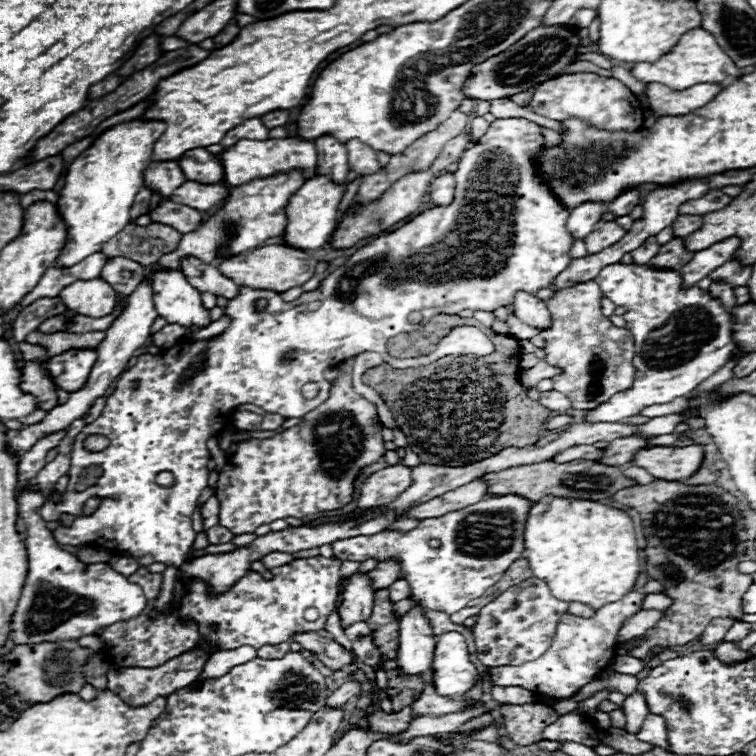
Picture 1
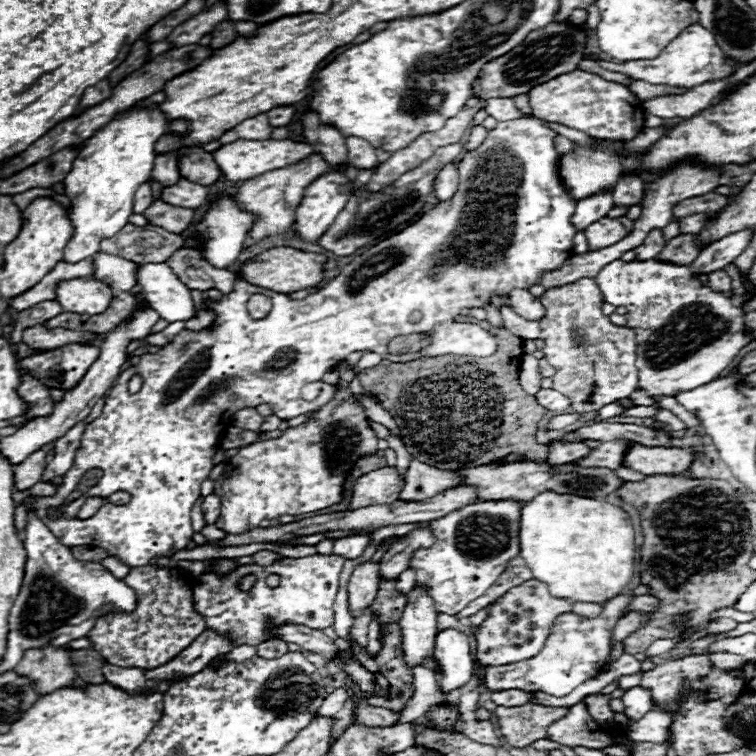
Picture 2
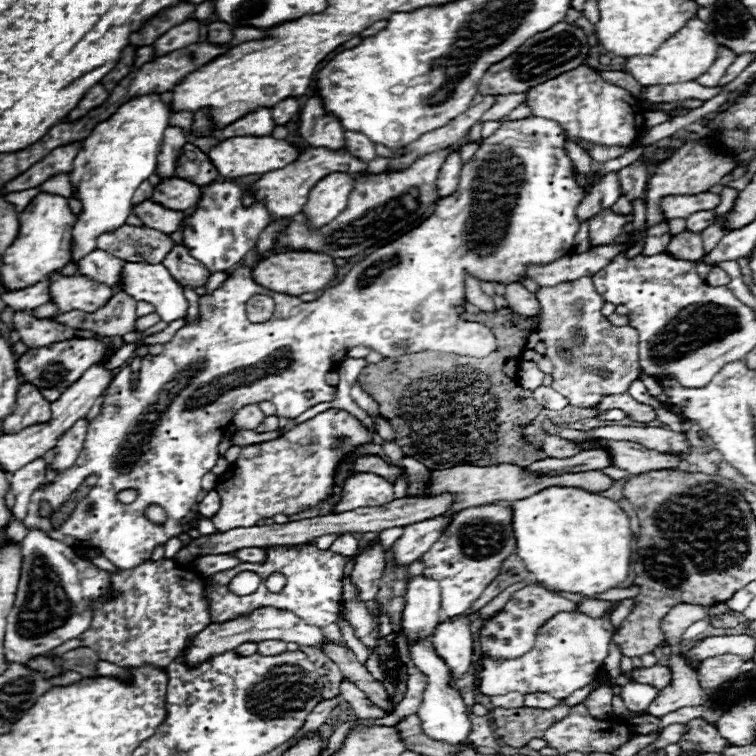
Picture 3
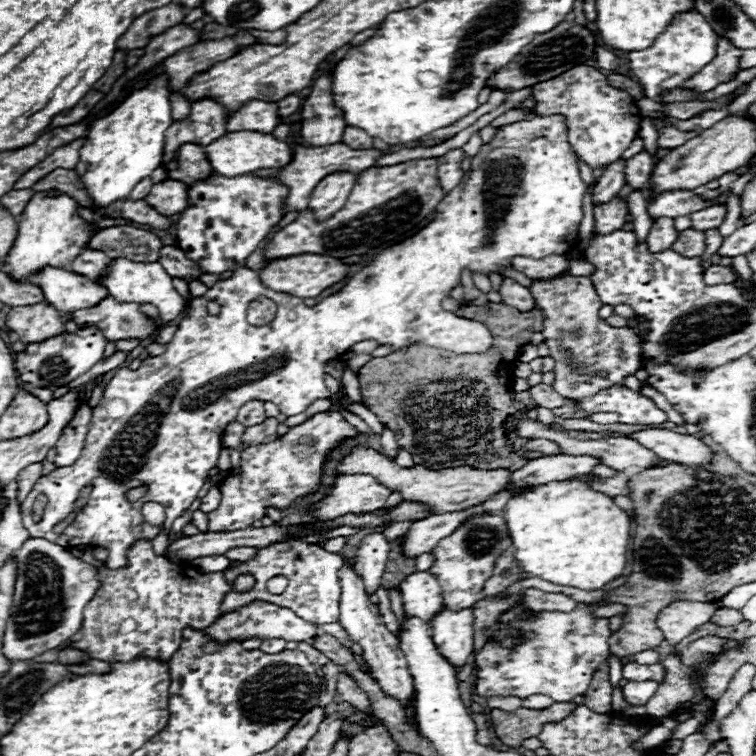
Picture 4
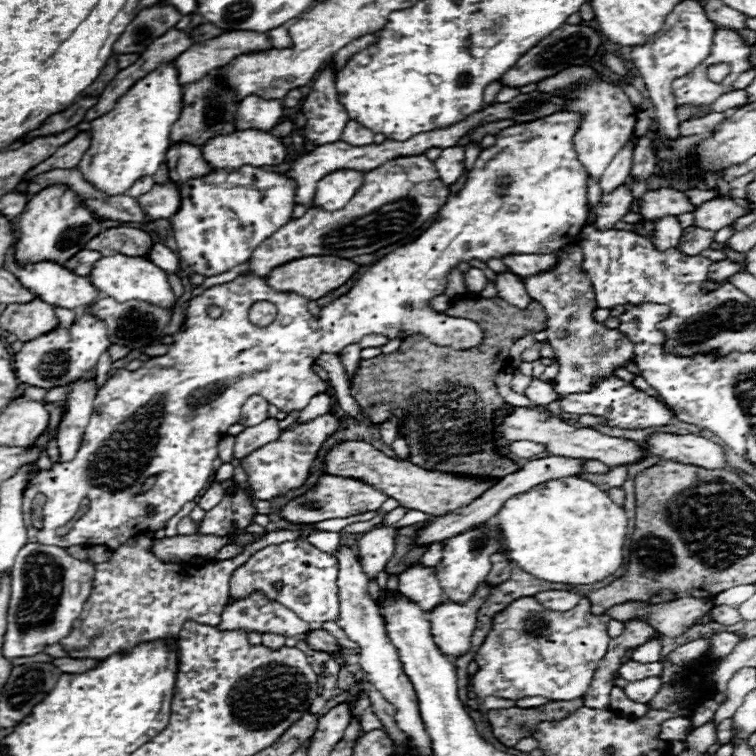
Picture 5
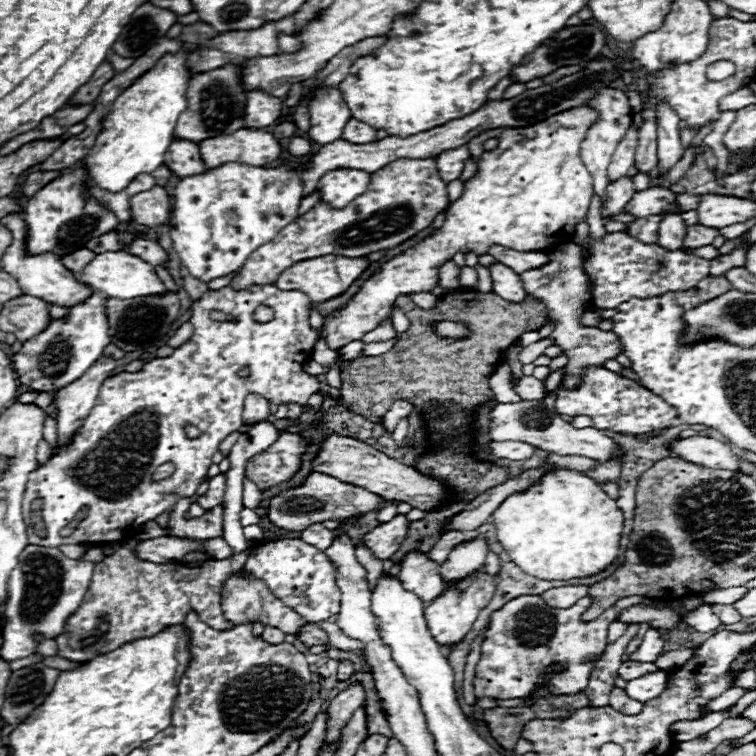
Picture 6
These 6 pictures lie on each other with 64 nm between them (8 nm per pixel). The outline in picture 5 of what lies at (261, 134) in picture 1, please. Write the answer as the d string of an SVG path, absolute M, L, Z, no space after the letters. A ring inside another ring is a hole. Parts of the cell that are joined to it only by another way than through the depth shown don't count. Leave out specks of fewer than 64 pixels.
M256 94L246 96L236 112L238 130L272 130L282 118L282 100L264 100Z

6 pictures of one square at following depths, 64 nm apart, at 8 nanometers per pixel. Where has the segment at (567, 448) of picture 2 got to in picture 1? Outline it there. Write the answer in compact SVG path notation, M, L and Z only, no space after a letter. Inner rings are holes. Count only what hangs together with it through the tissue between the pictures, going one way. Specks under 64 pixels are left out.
M580 444L578 448L568 448L566 452L560 452L558 456L554 456L554 462L572 462L572 460L598 460L602 456L600 448L588 446L588 444Z

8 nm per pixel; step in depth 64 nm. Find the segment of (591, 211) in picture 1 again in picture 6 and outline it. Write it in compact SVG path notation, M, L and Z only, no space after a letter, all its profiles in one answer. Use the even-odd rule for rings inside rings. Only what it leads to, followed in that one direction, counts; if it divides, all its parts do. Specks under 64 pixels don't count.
M634 122L630 124L626 136L620 140L614 156L612 156L612 162L608 166L608 178L610 182L614 182L616 178L624 176L632 164L634 164L634 156L636 156L636 146L638 146L638 128L634 126Z

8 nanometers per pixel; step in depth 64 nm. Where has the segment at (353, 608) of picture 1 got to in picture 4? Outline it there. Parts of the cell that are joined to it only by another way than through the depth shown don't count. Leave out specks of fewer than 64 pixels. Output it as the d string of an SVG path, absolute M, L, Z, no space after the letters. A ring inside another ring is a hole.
M382 532L366 534L360 540L360 548L354 562L358 574L364 578L368 594L372 594L378 588L388 562L388 554L390 554L390 542Z

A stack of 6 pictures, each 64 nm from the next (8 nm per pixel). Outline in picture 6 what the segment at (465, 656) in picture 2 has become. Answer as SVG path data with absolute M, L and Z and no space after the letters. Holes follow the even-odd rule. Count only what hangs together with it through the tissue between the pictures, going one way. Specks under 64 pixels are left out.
M478 572L478 576L470 576L462 588L456 584L448 584L448 588L442 592L442 596L438 596L438 600L432 600L424 608L424 618L428 622L428 628L430 628L430 634L434 636L434 640L438 644L448 646L448 644L464 638L466 632L472 628L474 620L478 618L480 610L492 600L494 590L496 590L496 576L490 576L488 572Z

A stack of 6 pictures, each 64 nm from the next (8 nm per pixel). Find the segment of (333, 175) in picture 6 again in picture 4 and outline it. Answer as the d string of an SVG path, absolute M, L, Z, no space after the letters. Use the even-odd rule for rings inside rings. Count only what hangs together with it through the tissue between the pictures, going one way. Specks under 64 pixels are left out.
M334 172L334 176L326 176L326 180L322 180L318 188L314 188L308 208L314 210L316 218L320 220L332 216L346 204L356 178L358 176L354 176L352 172Z

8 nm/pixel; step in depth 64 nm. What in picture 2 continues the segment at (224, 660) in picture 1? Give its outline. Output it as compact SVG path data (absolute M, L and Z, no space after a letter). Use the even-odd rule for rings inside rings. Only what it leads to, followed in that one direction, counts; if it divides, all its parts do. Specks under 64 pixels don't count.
M240 644L240 646L236 646L236 648L228 654L228 658L234 660L234 662L244 662L244 660L250 660L254 654L256 654L256 646Z

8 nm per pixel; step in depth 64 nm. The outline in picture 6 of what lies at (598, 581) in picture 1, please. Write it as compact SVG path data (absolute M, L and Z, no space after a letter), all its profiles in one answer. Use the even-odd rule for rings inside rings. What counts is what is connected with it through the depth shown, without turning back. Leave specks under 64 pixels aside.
M560 468L546 472L546 476L534 482L526 492L516 492L514 496L508 496L494 510L492 522L496 526L498 542L508 552L512 562L516 562L516 566L520 566L530 576L542 580L568 580L576 576L592 576L596 572L602 572L608 564L616 560L624 528L622 510L612 498L608 498L602 492L598 482L594 482L582 472Z

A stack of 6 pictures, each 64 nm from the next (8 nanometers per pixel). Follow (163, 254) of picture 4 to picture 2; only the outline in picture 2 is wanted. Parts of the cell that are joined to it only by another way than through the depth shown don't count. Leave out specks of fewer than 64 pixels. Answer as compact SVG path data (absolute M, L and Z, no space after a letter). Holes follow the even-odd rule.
M178 248L178 252L174 252L166 260L166 266L170 266L172 272L180 276L180 280L188 284L188 288L192 290L204 292L208 288L218 288L224 294L232 290L232 282L234 282L232 272L212 268L192 248Z

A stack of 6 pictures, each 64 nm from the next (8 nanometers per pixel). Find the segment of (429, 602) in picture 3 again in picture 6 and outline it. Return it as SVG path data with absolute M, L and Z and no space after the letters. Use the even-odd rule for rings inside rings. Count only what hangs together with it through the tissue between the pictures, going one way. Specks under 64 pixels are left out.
M414 550L402 558L398 578L406 590L416 592L424 600L424 604L428 604L444 590L444 580L438 568L440 564L430 560L428 554Z

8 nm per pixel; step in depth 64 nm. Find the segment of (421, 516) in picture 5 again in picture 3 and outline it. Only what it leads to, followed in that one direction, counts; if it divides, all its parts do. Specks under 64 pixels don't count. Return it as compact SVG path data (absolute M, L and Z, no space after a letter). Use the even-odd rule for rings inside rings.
M394 527L390 529L383 530L380 534L382 548L388 550L393 543L402 535L403 527Z

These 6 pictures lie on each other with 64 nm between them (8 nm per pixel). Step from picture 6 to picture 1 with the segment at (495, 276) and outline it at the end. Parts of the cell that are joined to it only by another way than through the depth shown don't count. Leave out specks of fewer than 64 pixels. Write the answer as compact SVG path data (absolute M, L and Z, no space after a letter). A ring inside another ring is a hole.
M518 292L514 296L512 308L514 308L514 314L530 326L538 326L542 330L550 326L550 312L546 304L528 292Z

